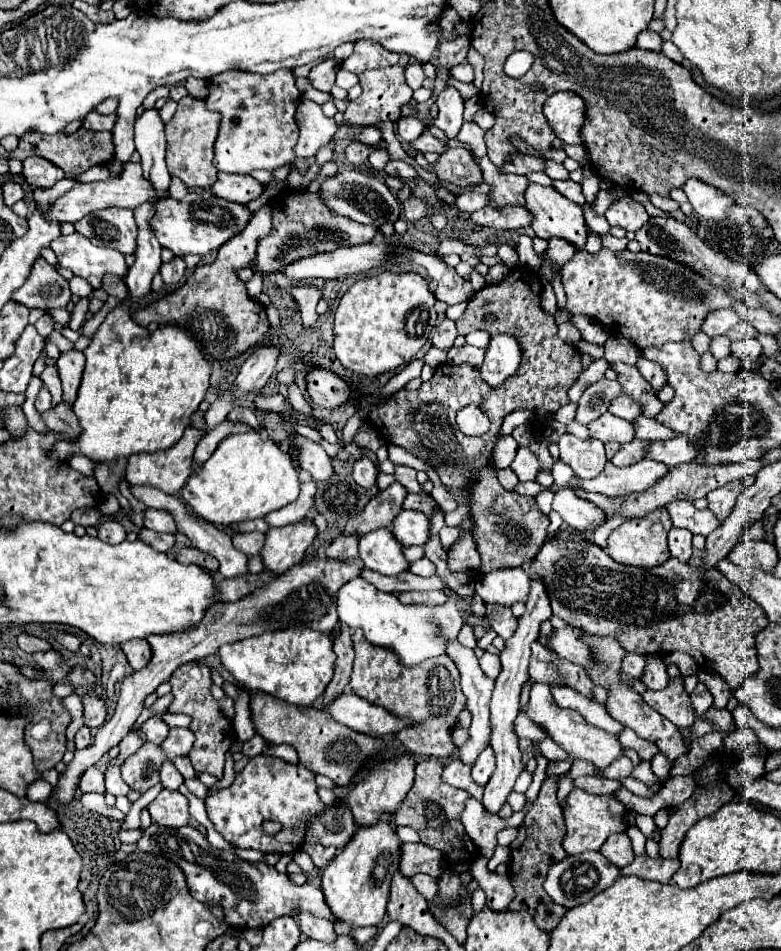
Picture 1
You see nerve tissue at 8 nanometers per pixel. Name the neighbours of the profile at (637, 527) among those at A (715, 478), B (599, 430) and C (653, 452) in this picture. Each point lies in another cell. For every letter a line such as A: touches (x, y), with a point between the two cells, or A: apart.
A: touches (647, 513)
B: apart
C: apart

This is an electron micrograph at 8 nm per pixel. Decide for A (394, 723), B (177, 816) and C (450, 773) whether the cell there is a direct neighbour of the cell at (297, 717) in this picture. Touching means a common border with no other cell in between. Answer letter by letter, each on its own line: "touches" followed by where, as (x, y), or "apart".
A: touches (349, 726)
B: apart
C: apart

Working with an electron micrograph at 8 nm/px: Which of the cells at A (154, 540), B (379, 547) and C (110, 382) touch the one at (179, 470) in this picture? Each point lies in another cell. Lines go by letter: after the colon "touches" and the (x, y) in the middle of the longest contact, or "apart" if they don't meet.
A: apart
B: apart
C: touches (170, 446)

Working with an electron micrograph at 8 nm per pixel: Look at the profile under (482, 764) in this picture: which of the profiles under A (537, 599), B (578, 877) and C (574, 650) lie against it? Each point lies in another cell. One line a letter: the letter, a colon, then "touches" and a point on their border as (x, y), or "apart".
A: touches (494, 763)
B: apart
C: apart

